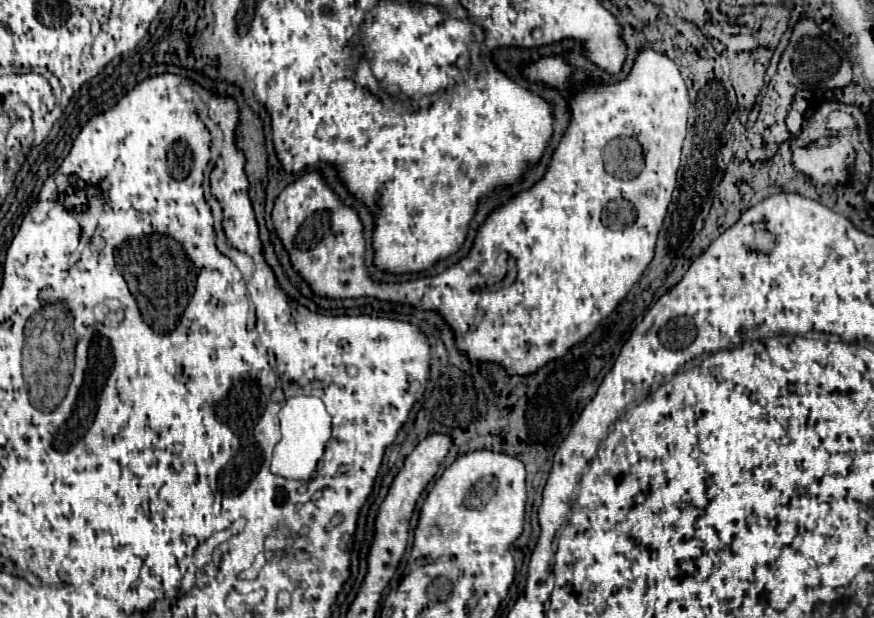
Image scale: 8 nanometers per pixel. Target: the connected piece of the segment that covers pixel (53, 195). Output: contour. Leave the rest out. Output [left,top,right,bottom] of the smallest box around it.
[38,175,58,201]

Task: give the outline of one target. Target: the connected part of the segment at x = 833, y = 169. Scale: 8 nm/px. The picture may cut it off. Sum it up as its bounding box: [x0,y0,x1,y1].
[793,134,855,186]

